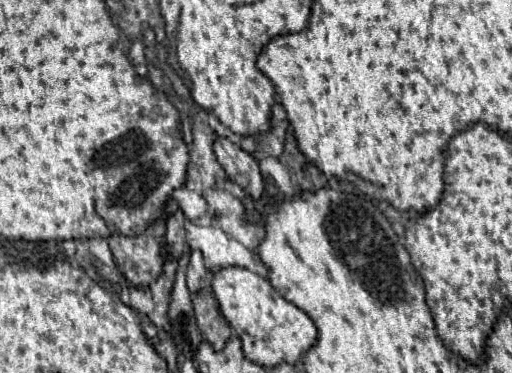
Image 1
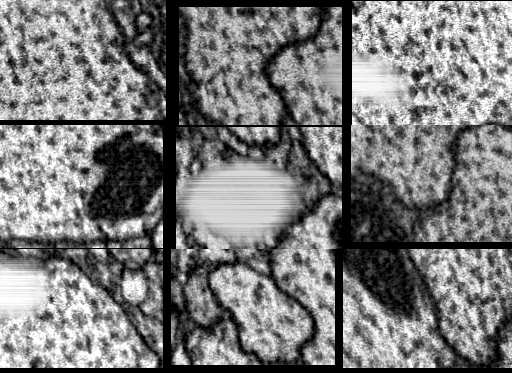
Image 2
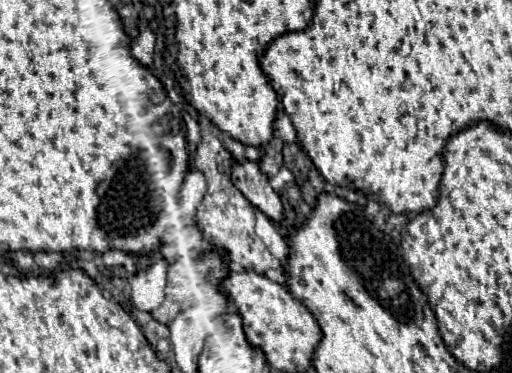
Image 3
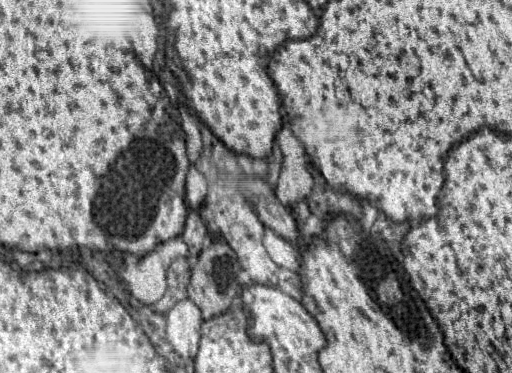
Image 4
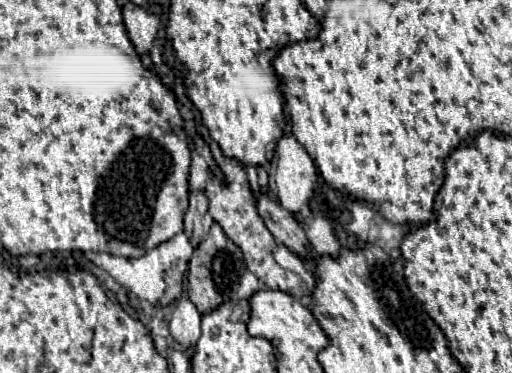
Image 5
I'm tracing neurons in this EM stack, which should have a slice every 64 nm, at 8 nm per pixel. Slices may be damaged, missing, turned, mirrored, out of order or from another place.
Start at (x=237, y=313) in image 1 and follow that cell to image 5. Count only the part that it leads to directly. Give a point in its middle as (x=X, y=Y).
(x=296, y=336)

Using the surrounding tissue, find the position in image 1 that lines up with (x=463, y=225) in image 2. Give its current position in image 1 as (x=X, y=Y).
(x=454, y=232)

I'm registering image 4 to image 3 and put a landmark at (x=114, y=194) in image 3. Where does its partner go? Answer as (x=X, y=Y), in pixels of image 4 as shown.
(x=112, y=189)

